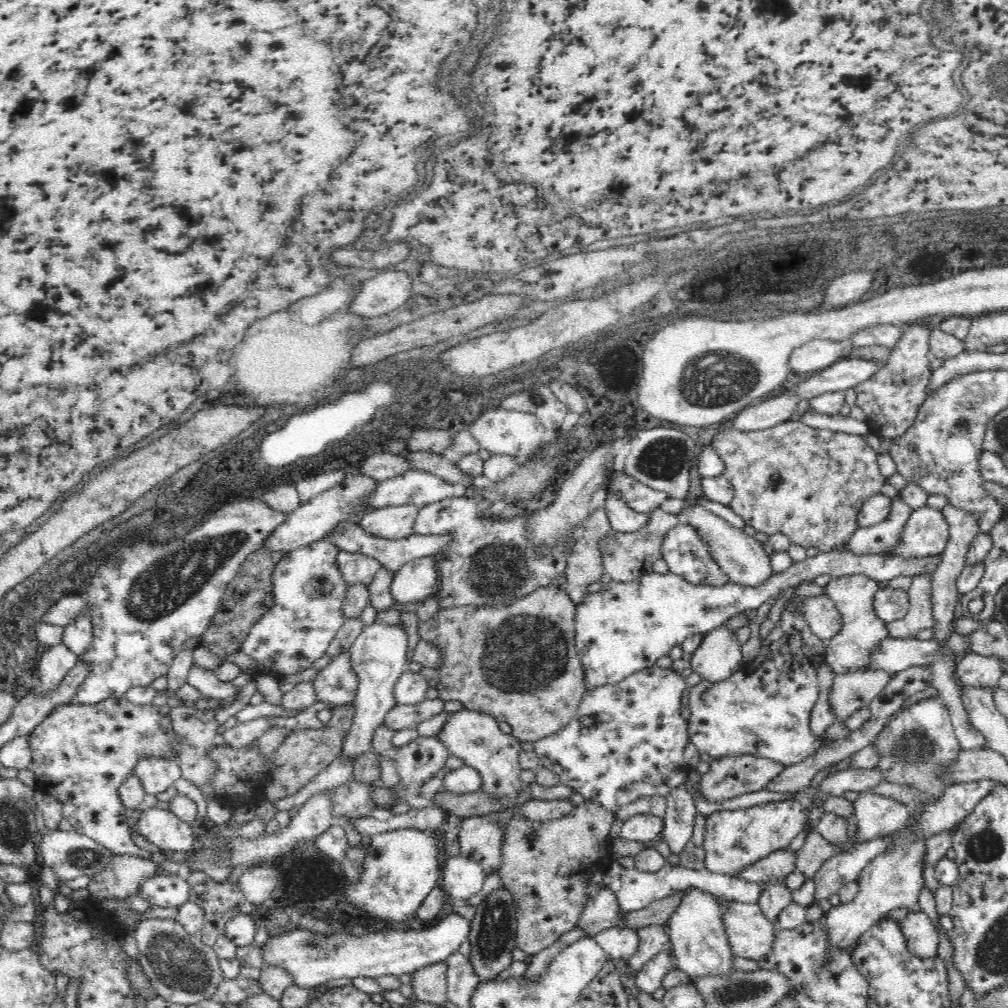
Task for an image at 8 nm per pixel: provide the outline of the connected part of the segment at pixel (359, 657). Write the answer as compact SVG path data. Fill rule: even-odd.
M373 622L365 626L354 644L349 648L351 665L358 675L359 686L353 700L356 714L352 718L352 726L348 730L343 745L339 747L340 758L344 762L353 763L358 756L373 748L373 737L376 730L384 723L386 714L394 706L394 687L399 676L408 668L408 634L404 625L385 625Z

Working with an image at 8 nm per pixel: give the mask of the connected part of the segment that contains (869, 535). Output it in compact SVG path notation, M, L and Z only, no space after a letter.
M896 496L888 518L871 527L858 527L849 544L856 555L880 555L896 549L901 544L902 530L912 514L912 508Z

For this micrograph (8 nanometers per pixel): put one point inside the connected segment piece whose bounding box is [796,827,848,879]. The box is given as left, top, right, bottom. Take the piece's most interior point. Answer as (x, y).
(816, 850)

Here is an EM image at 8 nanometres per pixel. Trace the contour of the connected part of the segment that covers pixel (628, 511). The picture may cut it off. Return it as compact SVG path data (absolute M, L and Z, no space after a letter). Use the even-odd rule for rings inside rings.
M612 491L605 493L604 507L614 533L637 531L651 520L652 511L645 513L636 512L630 508L630 505L618 493L612 493Z

